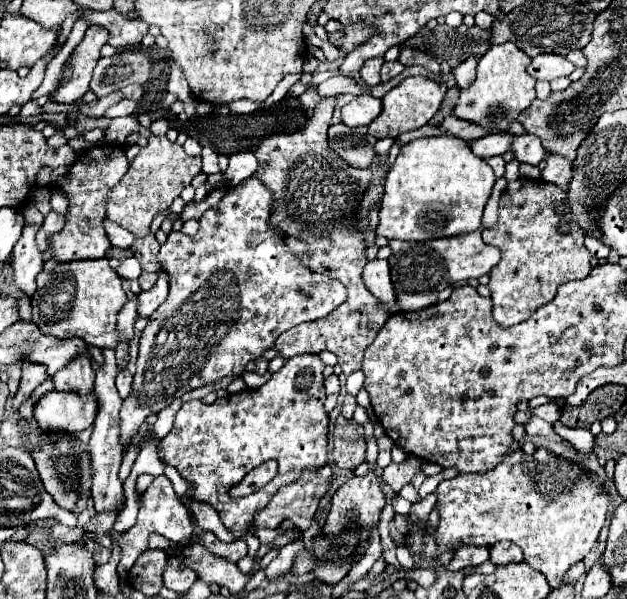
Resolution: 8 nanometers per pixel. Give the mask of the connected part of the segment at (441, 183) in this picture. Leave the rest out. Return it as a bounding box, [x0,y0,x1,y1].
[378,135,494,241]

